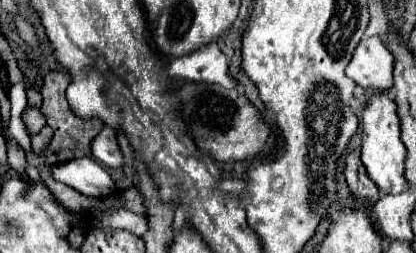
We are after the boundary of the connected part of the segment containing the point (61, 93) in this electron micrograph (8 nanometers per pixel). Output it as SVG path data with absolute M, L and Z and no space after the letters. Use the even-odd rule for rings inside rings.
M61 70L61 72L55 72L55 76L45 76L43 80L43 86L41 86L41 96L43 96L43 106L41 106L41 114L45 116L47 120L47 126L53 128L53 138L49 142L49 146L41 152L41 154L35 154L33 150L27 152L27 162L31 166L39 166L43 162L47 164L61 164L61 162L69 162L73 158L81 158L81 156L91 156L91 140L101 132L103 128L103 120L99 118L89 118L89 120L83 120L79 118L67 98L65 98L65 88L69 86L71 82L71 74L67 70Z

